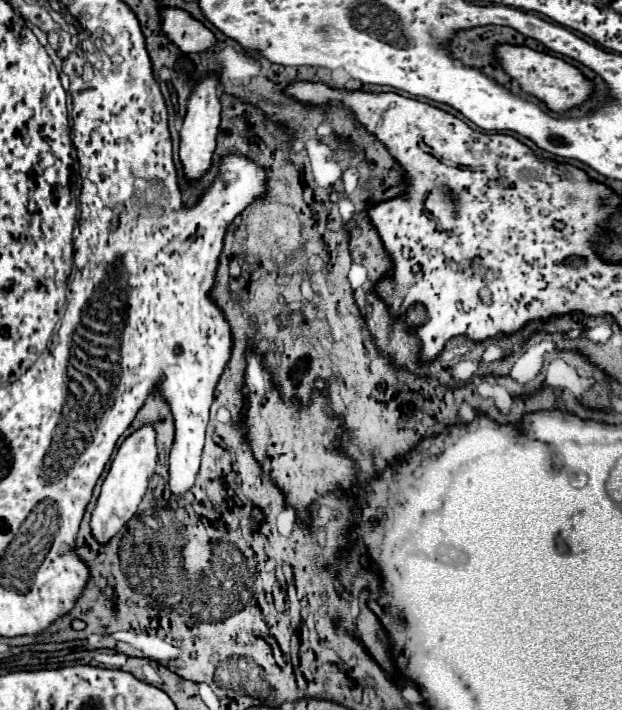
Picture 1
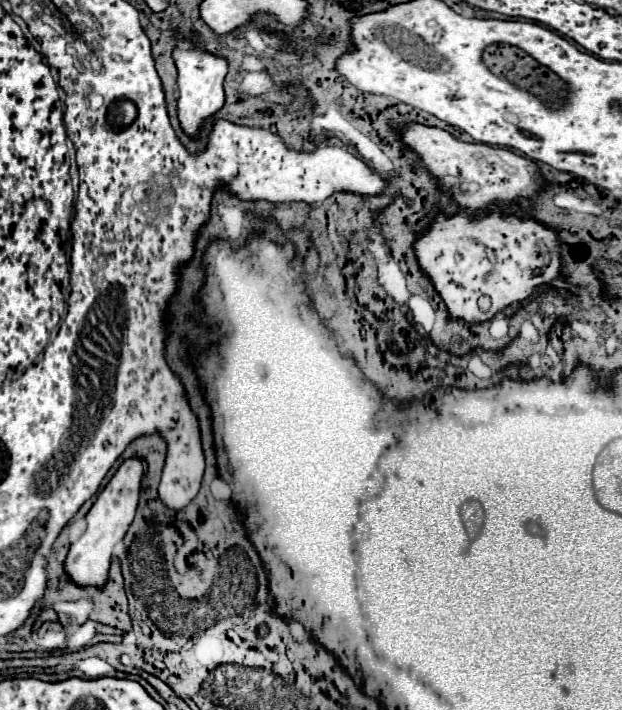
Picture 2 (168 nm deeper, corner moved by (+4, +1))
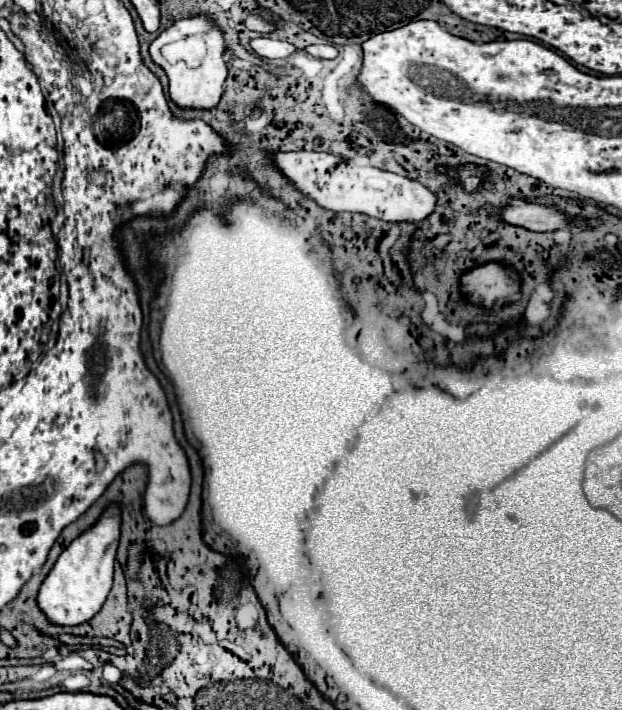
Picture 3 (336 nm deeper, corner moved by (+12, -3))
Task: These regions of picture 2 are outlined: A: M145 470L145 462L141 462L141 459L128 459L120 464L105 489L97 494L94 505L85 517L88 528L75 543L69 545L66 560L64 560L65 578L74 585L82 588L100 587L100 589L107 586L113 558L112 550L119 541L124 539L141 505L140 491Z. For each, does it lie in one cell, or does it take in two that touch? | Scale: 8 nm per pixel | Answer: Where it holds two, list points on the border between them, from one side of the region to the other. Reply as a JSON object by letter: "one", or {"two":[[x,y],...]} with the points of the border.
{"A":"one"}

